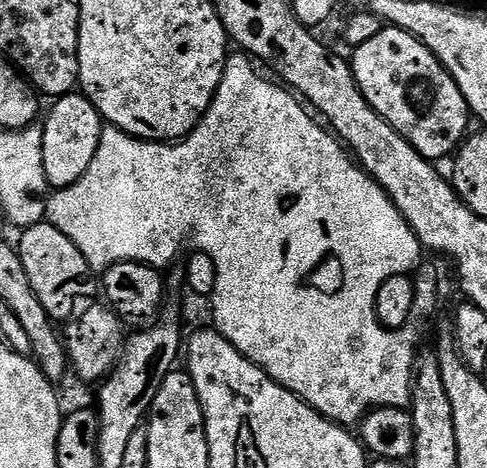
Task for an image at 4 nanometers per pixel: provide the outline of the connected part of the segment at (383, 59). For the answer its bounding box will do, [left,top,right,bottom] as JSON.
[349,27,469,163]

